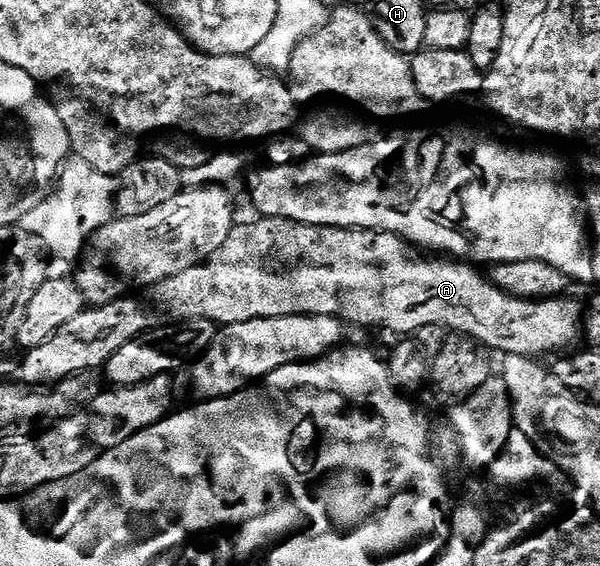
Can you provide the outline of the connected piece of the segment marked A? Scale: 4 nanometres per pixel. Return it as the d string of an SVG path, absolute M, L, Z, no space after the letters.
M266 216L256 219L257 220L251 221L250 224L238 223L231 230L231 234L227 234L227 242L223 242L223 246L219 246L219 250L215 250L215 254L211 254L207 259L201 261L201 263L191 266L191 270L183 270L183 274L175 274L163 282L153 284L150 288L138 291L136 294L119 298L115 302L86 307L85 311L77 314L75 318L71 318L71 322L67 322L66 325L62 326L55 335L47 338L47 342L43 342L43 346L28 349L28 351L22 355L25 357L17 364L16 383L21 386L52 386L63 382L68 376L93 374L96 368L97 371L104 369L105 364L111 358L111 354L116 354L121 347L127 346L127 342L135 342L135 338L139 338L145 332L150 332L152 328L165 328L169 324L183 324L187 320L209 320L212 324L224 326L234 324L235 322L251 322L255 318L335 316L338 320L349 326L352 326L352 324L362 324L365 328L386 328L389 332L417 332L420 328L433 328L436 324L442 324L443 327L450 328L448 330L450 333L458 336L469 336L474 342L481 345L482 348L488 350L490 353L501 352L500 355L502 357L527 356L530 358L545 358L541 356L549 355L549 357L552 357L554 354L561 354L566 350L572 349L574 347L572 344L575 343L577 339L579 341L582 339L582 301L580 304L577 300L569 300L570 298L554 298L551 300L524 300L523 298L515 298L511 294L499 290L499 286L495 286L489 281L488 275L486 275L484 271L480 272L480 270L477 269L480 267L474 266L469 262L462 262L457 258L438 258L433 254L422 254L414 245L410 244L408 240L402 240L401 237L396 236L394 232L374 232L372 228L324 228L323 226L315 226L314 224L300 224L294 220L280 220L278 216Z

